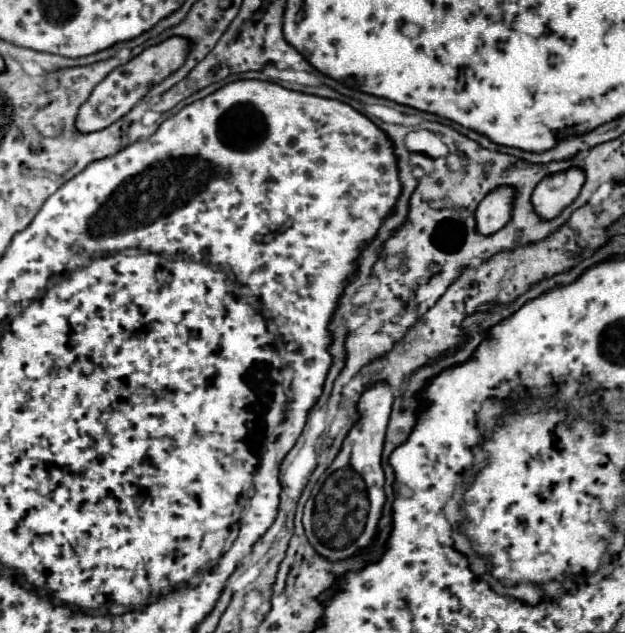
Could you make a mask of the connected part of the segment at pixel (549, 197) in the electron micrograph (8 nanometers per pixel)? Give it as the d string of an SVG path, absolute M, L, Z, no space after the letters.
M570 168L566 172L546 176L532 194L534 212L542 220L558 218L562 210L574 202L582 184L584 184L584 172L580 168Z

